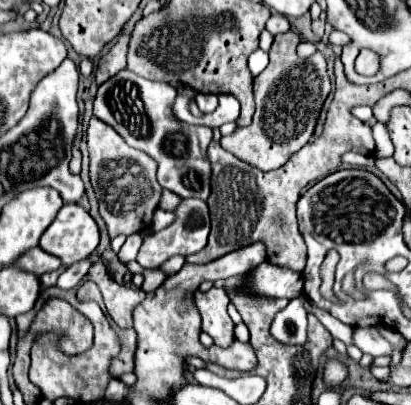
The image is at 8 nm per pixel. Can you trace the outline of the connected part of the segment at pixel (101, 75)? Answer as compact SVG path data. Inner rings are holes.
M123 34L117 44L101 56L97 72L95 72L95 80L97 86L103 84L105 80L109 80L111 76L115 76L117 72L121 72L125 68L125 54L127 54L127 42L129 42L129 34Z

